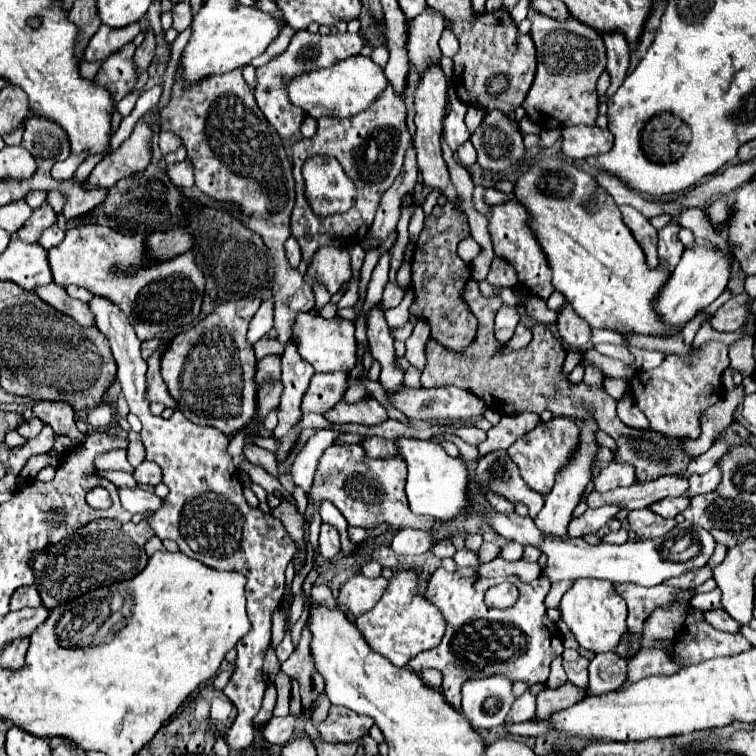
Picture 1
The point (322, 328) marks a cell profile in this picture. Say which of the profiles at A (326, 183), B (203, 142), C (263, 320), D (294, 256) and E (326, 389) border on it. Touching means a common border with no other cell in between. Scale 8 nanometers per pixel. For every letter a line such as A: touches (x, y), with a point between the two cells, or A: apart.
A: apart
B: touches (292, 326)
C: apart
D: apart
E: touches (332, 372)

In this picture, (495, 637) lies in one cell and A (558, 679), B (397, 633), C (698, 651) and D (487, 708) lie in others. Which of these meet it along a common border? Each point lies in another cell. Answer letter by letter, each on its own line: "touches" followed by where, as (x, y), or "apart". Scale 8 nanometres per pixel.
A: touches (549, 668)
B: touches (443, 632)
C: apart
D: touches (478, 679)

